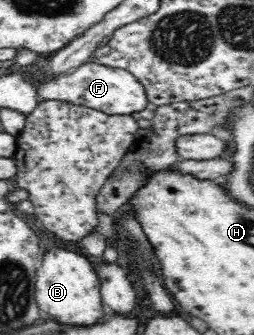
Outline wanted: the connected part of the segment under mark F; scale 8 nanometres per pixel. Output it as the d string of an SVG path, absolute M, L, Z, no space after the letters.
M91 61L63 74L43 77L35 81L37 101L65 101L74 105L100 110L108 115L130 115L147 108L147 93L144 86L128 70L113 68Z

